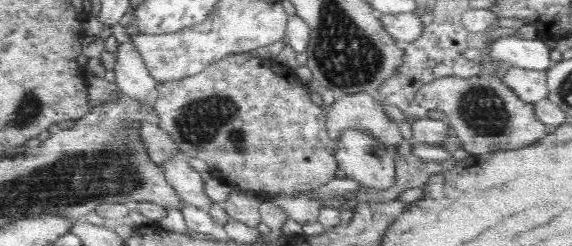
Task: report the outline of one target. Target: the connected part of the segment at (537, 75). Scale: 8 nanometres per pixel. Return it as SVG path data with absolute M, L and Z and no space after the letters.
M507 66L500 75L501 81L526 103L534 104L548 97L547 71Z

